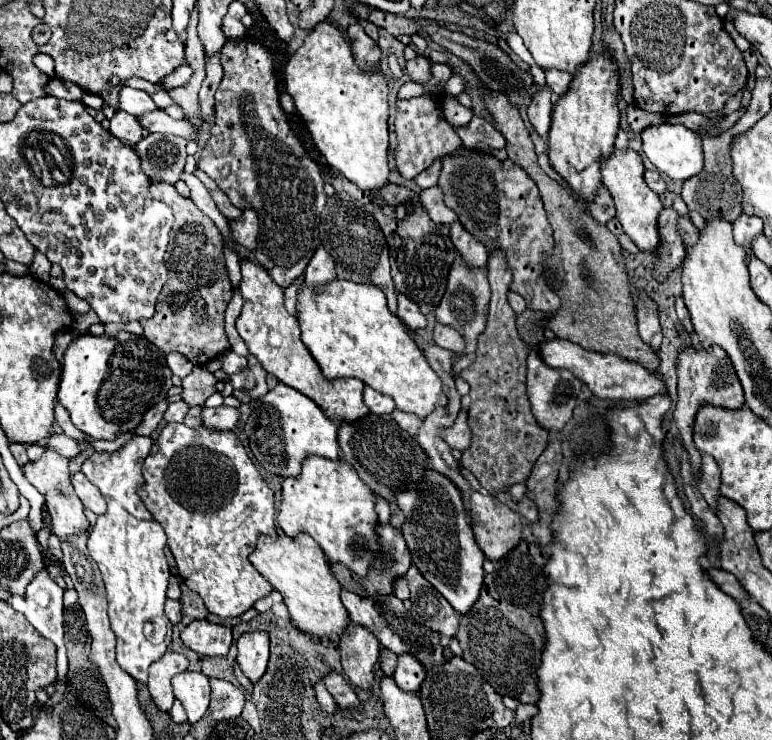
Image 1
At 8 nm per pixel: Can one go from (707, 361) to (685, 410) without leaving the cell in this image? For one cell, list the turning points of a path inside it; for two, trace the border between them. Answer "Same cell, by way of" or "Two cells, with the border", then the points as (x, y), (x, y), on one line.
Same cell, by way of (689, 410)

